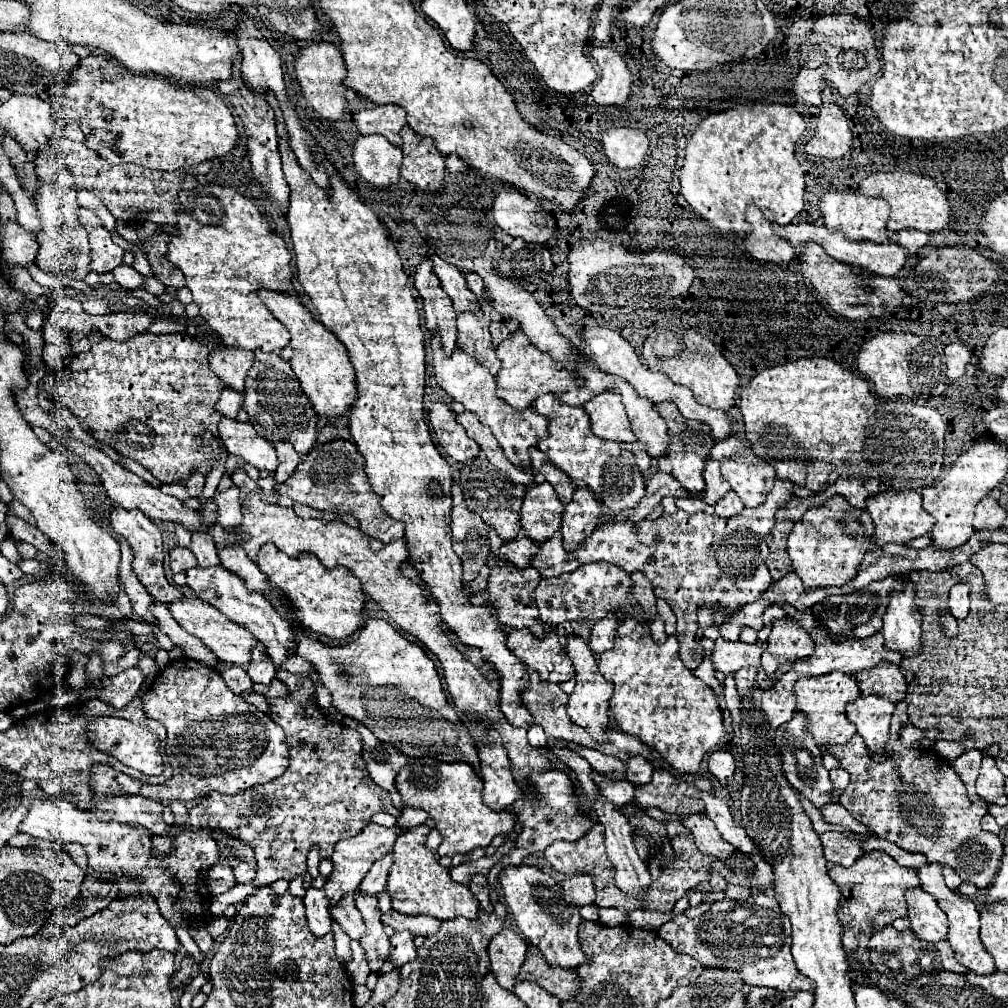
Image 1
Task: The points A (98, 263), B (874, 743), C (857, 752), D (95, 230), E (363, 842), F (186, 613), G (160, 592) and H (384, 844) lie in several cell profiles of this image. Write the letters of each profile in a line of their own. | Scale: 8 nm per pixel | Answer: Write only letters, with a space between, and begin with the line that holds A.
A D
B
C
E H
F
G

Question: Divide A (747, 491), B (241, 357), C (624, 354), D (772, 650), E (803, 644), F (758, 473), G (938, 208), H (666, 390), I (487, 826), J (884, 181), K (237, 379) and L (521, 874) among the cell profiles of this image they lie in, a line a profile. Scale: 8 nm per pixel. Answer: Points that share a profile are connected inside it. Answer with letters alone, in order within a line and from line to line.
A F
B K
C H
D E
G J
I
L

